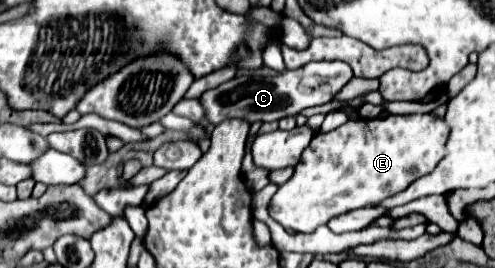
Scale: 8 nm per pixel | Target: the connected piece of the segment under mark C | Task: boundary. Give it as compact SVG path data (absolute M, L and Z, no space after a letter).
M318 61L308 63L294 71L282 71L274 77L256 75L236 75L234 79L222 83L216 89L206 91L200 103L206 111L206 121L218 125L224 119L246 117L246 121L278 121L282 117L294 117L302 109L312 105L328 103L348 81L352 79L352 69L344 61Z

